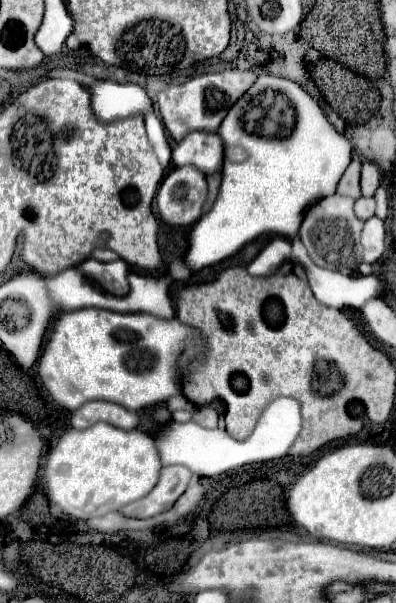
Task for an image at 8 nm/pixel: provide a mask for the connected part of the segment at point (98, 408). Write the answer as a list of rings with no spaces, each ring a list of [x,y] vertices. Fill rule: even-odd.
[[[92,400],[80,406],[72,414],[72,426],[74,428],[88,428],[94,422],[108,422],[112,426],[118,426],[122,430],[132,430],[138,426],[138,414],[124,410],[118,404]]]

